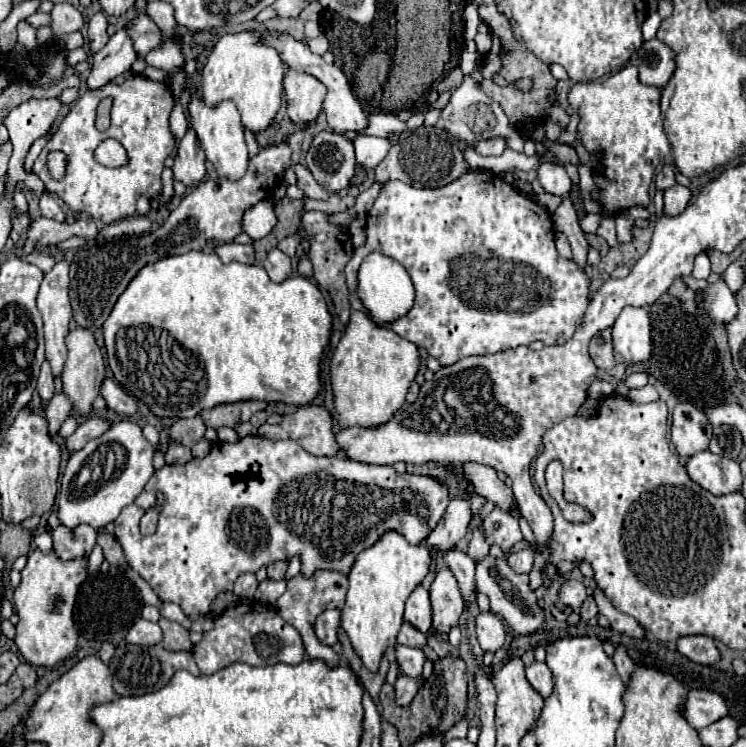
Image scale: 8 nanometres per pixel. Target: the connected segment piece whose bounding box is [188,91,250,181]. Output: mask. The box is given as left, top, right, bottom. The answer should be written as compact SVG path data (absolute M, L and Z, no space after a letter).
M194 91L188 109L190 109L190 117L192 117L190 123L206 151L206 159L214 165L218 177L226 177L230 181L240 179L246 173L250 157L248 157L248 149L246 149L246 141L244 141L244 127L240 123L240 113L238 113L236 105L232 101L224 101L218 107L210 109L202 101L202 93Z

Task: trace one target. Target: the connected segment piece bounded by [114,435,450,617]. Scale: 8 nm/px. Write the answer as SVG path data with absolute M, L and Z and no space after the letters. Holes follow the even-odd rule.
M250 435L240 439L238 443L214 443L210 453L202 459L192 459L186 465L164 465L158 473L154 473L150 477L150 481L144 485L144 491L136 497L136 501L128 507L124 507L124 511L118 515L118 519L114 521L116 525L116 539L120 541L124 555L130 563L130 567L134 571L138 571L138 575L142 575L142 579L156 591L156 595L162 601L172 601L178 603L180 607L184 607L184 611L188 611L190 617L196 617L200 613L208 613L212 601L216 599L218 593L224 591L232 591L234 581L242 575L242 573L256 573L258 569L276 563L276 561L290 561L292 557L300 557L302 563L302 575L304 577L312 577L314 571L318 569L330 569L330 571L338 571L342 575L348 575L356 557L360 555L360 551L372 547L384 533L388 531L398 531L400 535L406 537L406 541L410 545L420 545L430 531L438 525L438 521L442 519L446 507L450 503L448 491L444 485L440 485L436 479L432 477L422 477L422 475L410 475L410 473L396 473L394 467L390 465L370 465L370 463L360 463L360 461L352 461L348 457L314 457L308 455L308 451L304 451L294 439L284 439L284 441L272 441L260 435ZM154 503L162 503L162 513L160 513L160 521L158 521L158 529L152 537L144 537L138 531L138 521L142 517L142 513L152 507Z

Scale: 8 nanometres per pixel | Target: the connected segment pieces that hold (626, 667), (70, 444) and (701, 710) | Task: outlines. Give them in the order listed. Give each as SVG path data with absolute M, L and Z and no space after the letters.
M618 647L618 649L616 649L616 653L614 653L614 665L616 665L616 669L618 669L618 673L620 673L624 685L628 685L628 683L630 683L630 675L632 675L632 671L634 671L634 663L632 663L632 659L628 657L628 653L626 653L624 647Z
M92 415L88 419L84 419L78 429L66 439L66 449L72 453L72 451L80 451L90 439L94 437L100 437L106 429L110 427L110 423L104 419L104 417L98 417L98 415Z
M692 689L692 691L688 691L688 695L684 699L682 715L694 729L700 729L700 727L706 727L708 723L714 723L716 719L722 719L724 715L728 715L728 707L726 707L724 699L720 699L720 695L716 695L716 693L710 693L704 689Z

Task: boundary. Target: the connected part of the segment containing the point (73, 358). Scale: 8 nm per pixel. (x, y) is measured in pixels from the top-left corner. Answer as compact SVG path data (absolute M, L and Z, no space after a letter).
M82 327L74 329L72 333L68 333L66 339L68 345L68 359L64 365L64 373L62 373L62 383L64 383L64 395L72 401L72 409L80 415L80 417L88 417L92 413L92 403L100 393L100 383L104 379L104 357L102 351L98 349L94 335L90 331L84 331Z

